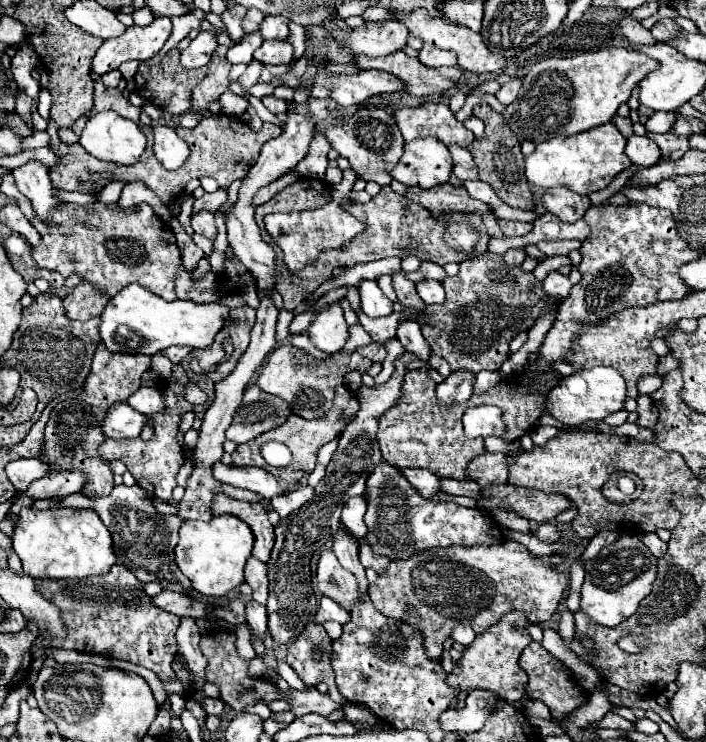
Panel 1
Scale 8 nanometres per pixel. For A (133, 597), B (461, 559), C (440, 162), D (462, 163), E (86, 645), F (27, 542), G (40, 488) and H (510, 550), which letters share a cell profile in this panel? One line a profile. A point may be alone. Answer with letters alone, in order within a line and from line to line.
A E
B H
C
D
F
G

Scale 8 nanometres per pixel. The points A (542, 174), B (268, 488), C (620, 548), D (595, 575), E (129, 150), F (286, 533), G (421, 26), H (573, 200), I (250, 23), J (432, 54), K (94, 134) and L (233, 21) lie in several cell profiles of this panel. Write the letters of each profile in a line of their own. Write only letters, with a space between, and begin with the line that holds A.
A
B
C D
E K
F
G
H
I
J
L

